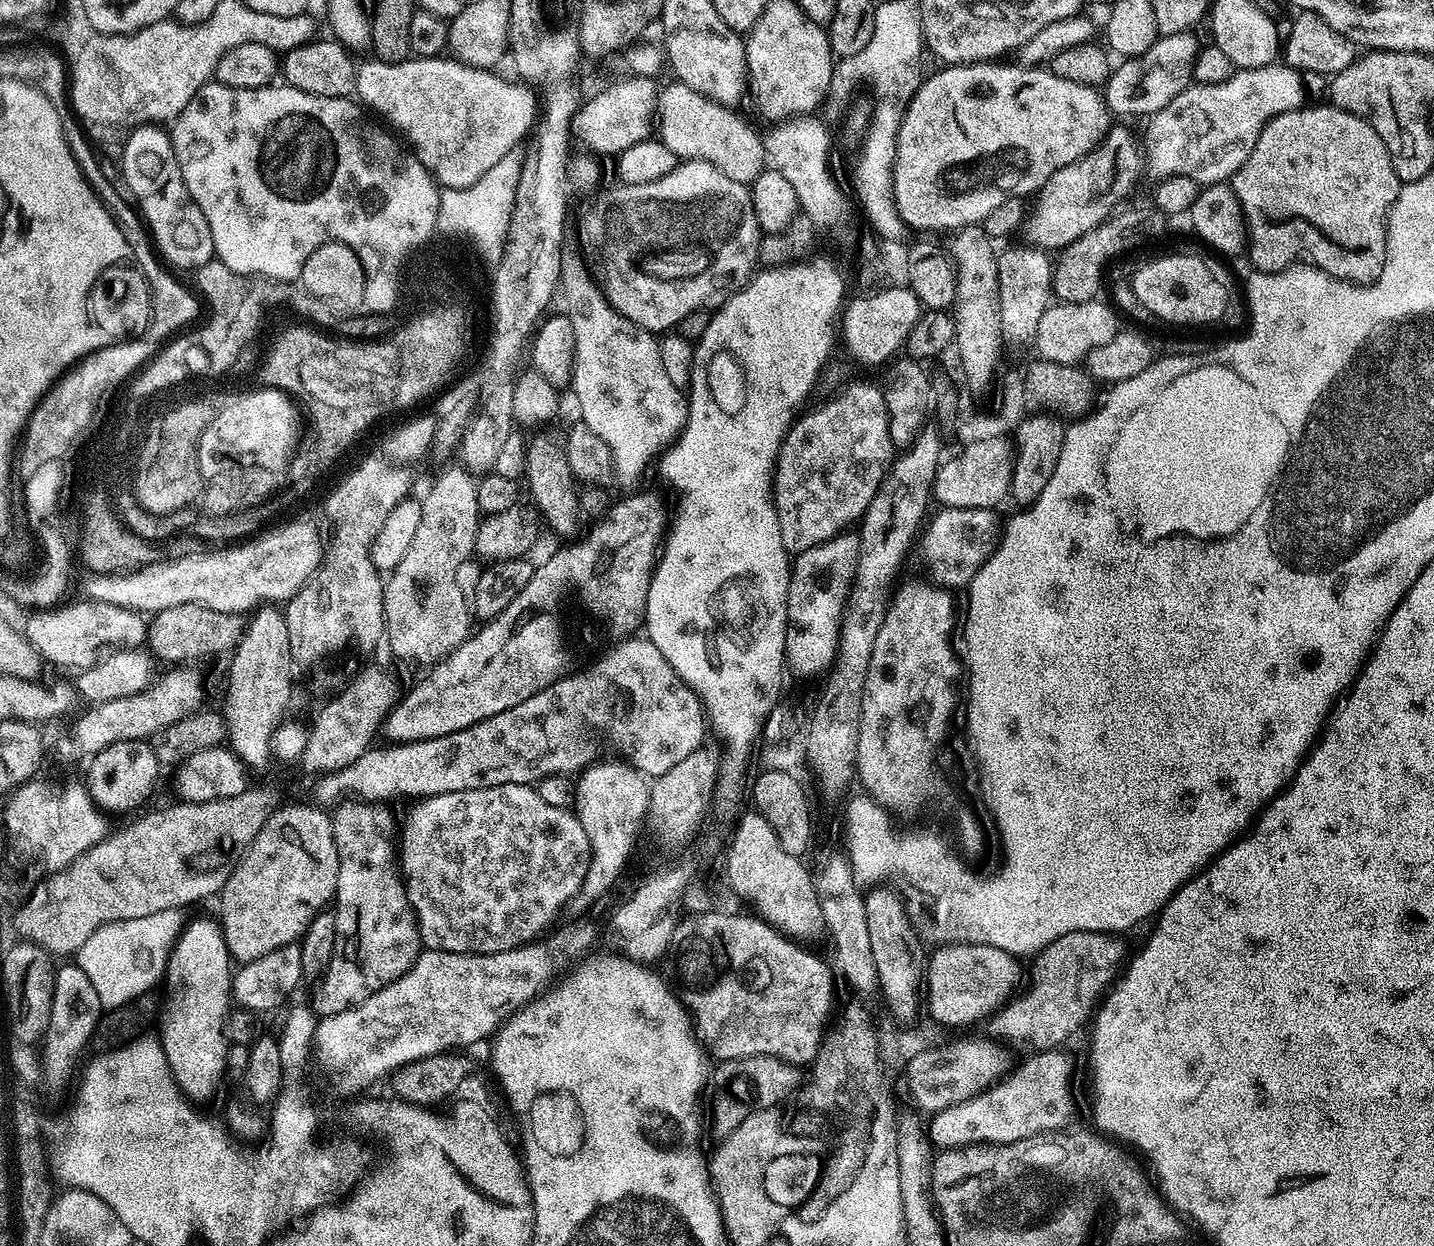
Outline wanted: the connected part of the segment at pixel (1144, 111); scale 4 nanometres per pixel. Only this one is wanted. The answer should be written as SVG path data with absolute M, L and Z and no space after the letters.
M1179 32L1169 36L1161 36L1146 54L1125 59L1120 65L1111 69L1108 83L1103 85L1104 103L1108 105L1109 113L1116 116L1153 116L1162 106L1169 104L1182 90L1193 83L1192 67L1196 54L1200 51L1201 41L1195 40L1192 32Z

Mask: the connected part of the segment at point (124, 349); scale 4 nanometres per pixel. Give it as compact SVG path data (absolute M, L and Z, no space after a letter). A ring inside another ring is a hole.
M140 334L108 348L99 348L85 356L80 363L72 365L40 399L32 417L28 419L18 448L19 471L21 468L25 477L32 475L38 466L53 461L54 456L60 456L60 452L68 448L68 440L72 440L72 436L89 431L93 427L92 415L95 414L100 399L111 388L118 387L127 376L127 380L135 377L160 347L159 342L154 342L153 345L152 340L147 340Z

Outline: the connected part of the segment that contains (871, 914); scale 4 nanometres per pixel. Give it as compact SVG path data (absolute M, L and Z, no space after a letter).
M876 886L863 897L866 914L866 928L869 931L871 953L874 966L880 974L892 972L896 988L890 992L887 1011L894 1016L897 1012L908 1012L908 1008L918 1008L916 991L921 991L926 976L926 951L918 933L912 929L899 896L888 886Z

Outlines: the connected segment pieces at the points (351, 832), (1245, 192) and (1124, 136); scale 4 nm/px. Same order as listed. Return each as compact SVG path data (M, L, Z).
M352 798L341 803L331 813L334 842L338 850L338 886L334 901L336 917L336 945L330 966L323 969L320 989L316 992L314 1012L317 1017L333 1016L356 1004L366 1002L378 990L390 986L420 956L420 927L416 924L416 911L408 901L404 877L398 863L398 820L384 802L361 802Z
M1305 106L1302 108L1295 108L1293 112L1286 114L1278 114L1273 120L1267 124L1262 130L1262 134L1258 134L1258 142L1254 142L1254 150L1250 150L1250 158L1246 158L1246 162L1242 162L1242 166L1232 175L1230 181L1234 194L1238 198L1238 202L1244 211L1244 220L1248 223L1248 247L1246 249L1246 256L1252 259L1252 268L1257 272L1281 272L1283 268L1287 268L1297 262L1307 262L1315 267L1321 268L1324 272L1329 272L1332 276L1337 276L1339 280L1350 280L1353 284L1372 284L1382 274L1382 266L1386 262L1386 238L1388 237L1388 212L1392 208L1393 202L1398 198L1402 181L1398 178L1398 174L1394 170L1394 166L1390 162L1390 154L1386 150L1386 142L1382 142L1382 138L1378 138L1378 134L1373 128L1368 125L1362 118L1358 118L1349 112L1343 112L1341 108L1334 108L1325 106L1325 108L1311 108Z
M1109 127L1095 150L1070 166L1062 166L1062 170L1058 170L1035 193L1036 205L1033 208L1031 205L1022 224L1024 240L1043 250L1065 248L1113 215L1120 196L1131 190L1140 172L1142 174L1142 154L1137 137L1135 140L1124 128Z

